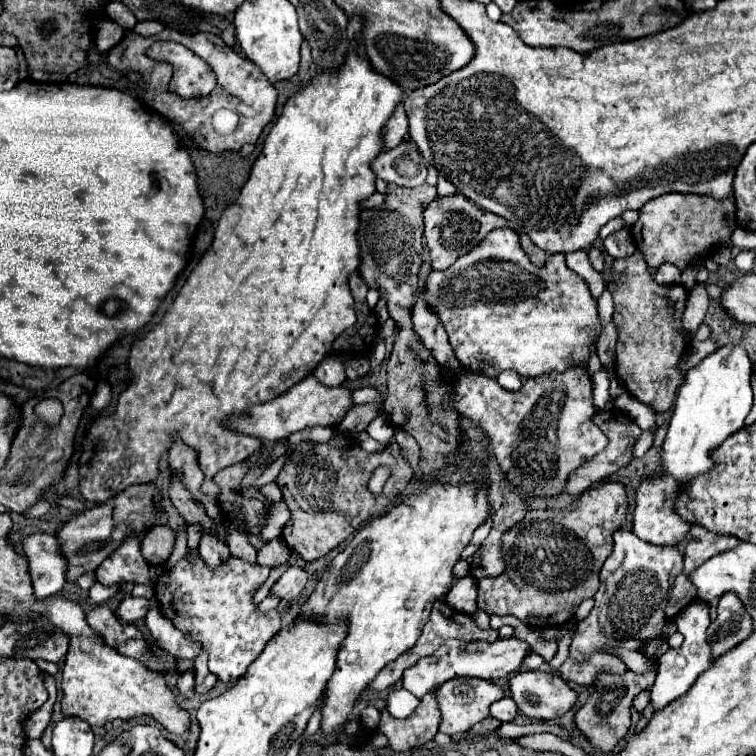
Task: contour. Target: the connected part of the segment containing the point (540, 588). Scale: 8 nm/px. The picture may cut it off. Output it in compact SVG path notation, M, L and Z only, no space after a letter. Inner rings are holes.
M606 481L606 483L600 483L588 491L582 493L582 497L578 501L574 501L572 505L566 505L564 509L532 509L526 513L526 517L518 523L518 525L512 525L502 537L500 537L500 545L502 545L502 555L504 555L504 563L506 563L506 569L502 575L498 577L486 577L486 579L480 579L478 581L478 607L482 611L486 611L488 615L514 615L518 617L520 621L524 621L526 625L544 625L548 621L548 617L560 613L560 625L568 623L578 605L588 599L588 597L594 597L598 587L600 587L600 581L598 581L598 571L602 569L602 563L606 561L606 557L610 555L612 551L612 533L618 531L622 527L622 523L626 521L626 511L628 511L628 499L626 499L626 491L624 491L624 485L622 483L612 483L612 481Z

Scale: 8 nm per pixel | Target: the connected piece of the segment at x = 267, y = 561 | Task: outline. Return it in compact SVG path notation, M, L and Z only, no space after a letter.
M282 539L268 541L256 555L256 561L266 567L276 567L280 563L286 563L290 559L290 549Z

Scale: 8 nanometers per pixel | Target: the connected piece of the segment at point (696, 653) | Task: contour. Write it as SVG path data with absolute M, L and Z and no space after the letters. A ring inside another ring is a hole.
M704 601L690 603L682 613L676 615L676 625L678 625L678 631L684 635L684 643L680 649L668 649L662 657L658 657L658 677L650 689L650 705L654 707L654 711L664 709L668 703L684 695L692 687L696 677L712 665L710 645L706 641L708 603Z

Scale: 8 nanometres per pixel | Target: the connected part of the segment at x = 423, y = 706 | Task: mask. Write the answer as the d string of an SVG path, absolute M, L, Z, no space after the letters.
M432 691L420 699L418 709L406 719L396 719L386 711L382 711L378 731L388 737L390 741L388 747L392 751L408 751L418 749L420 745L432 741L438 731L438 725L440 725L440 711L436 693Z

